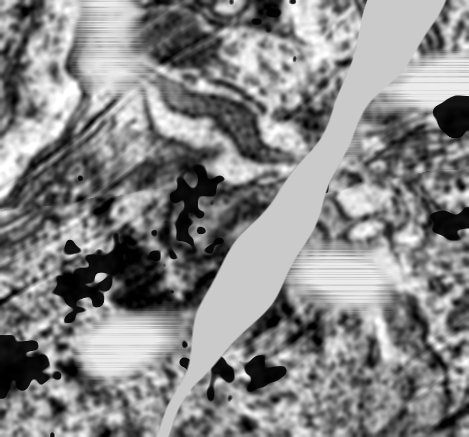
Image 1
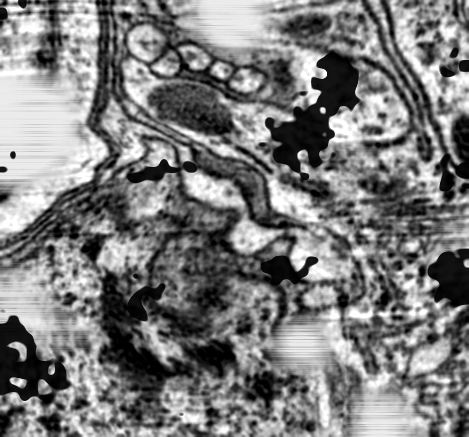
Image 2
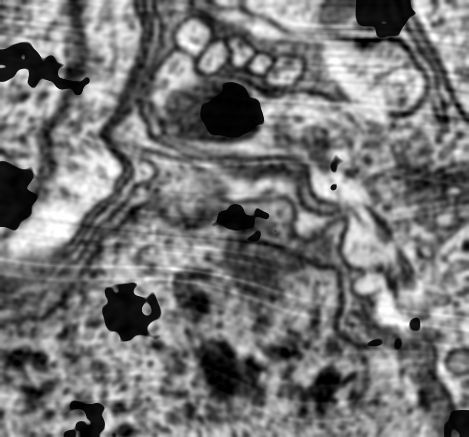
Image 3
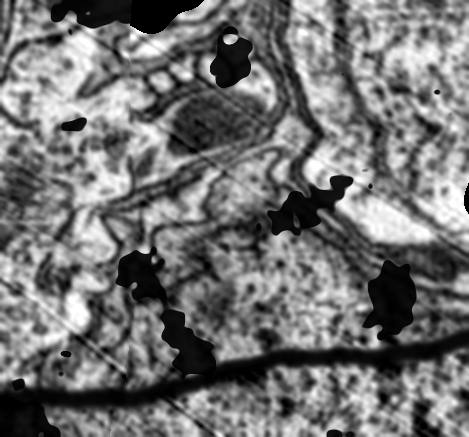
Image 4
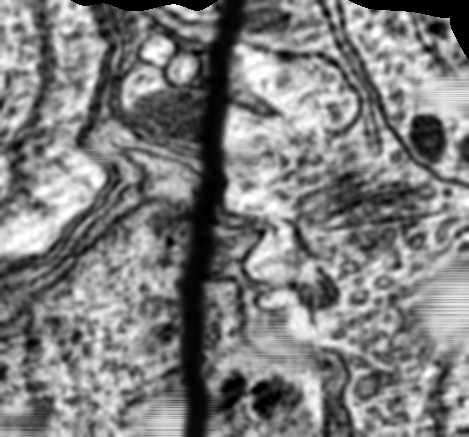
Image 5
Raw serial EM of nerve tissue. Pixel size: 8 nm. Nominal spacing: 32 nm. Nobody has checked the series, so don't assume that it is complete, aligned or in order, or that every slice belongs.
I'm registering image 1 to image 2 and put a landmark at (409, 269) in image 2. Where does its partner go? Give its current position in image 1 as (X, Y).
(448, 188)

